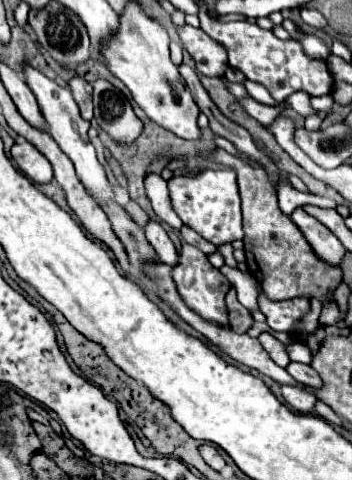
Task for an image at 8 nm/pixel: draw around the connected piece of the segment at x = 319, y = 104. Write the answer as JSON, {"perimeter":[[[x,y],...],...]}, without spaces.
{"perimeter":[[[330,94],[321,97],[311,97],[311,105],[315,110],[325,110],[327,115],[329,115],[332,112],[334,99]]]}

